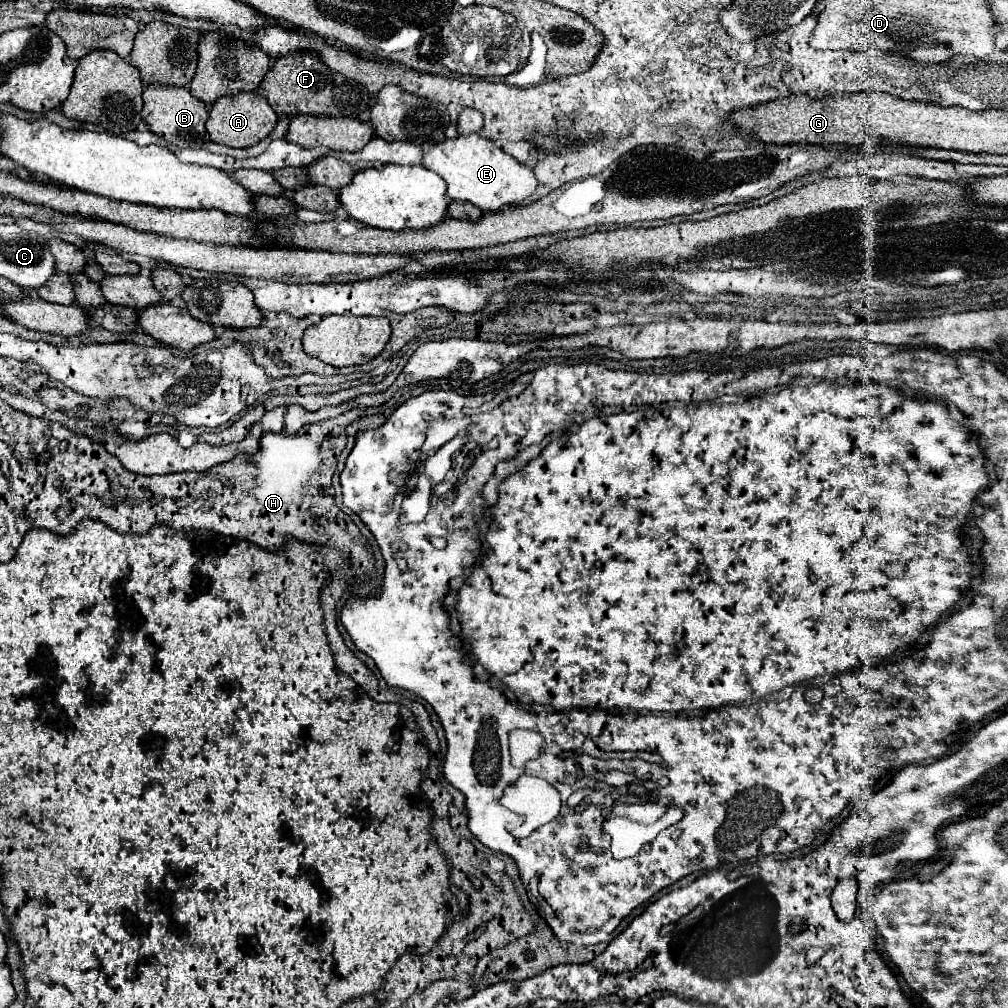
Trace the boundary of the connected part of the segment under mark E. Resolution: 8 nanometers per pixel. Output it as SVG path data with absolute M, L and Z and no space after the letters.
M461 134L453 140L435 142L423 152L421 164L437 172L447 182L447 196L451 200L471 202L483 212L497 212L503 206L513 206L529 198L537 186L533 170L503 152L493 140L479 134Z

